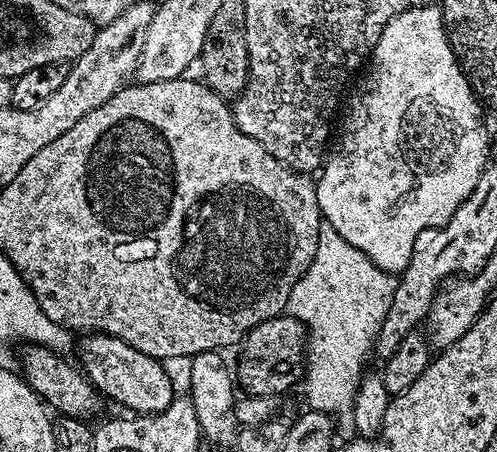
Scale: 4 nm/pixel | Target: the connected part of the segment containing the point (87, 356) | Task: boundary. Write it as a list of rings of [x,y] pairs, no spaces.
[[[89,332],[81,335],[78,340],[78,348],[79,344],[79,367],[103,397],[104,395],[109,396],[114,403],[129,408],[132,411],[129,413],[141,416],[151,416],[157,412],[164,412],[171,406],[174,399],[172,380],[168,377],[167,370],[164,369],[167,367],[161,361],[150,358],[150,354],[142,354],[142,350],[134,350],[134,346],[130,346],[128,342],[122,342],[122,338],[111,336],[105,332]]]

